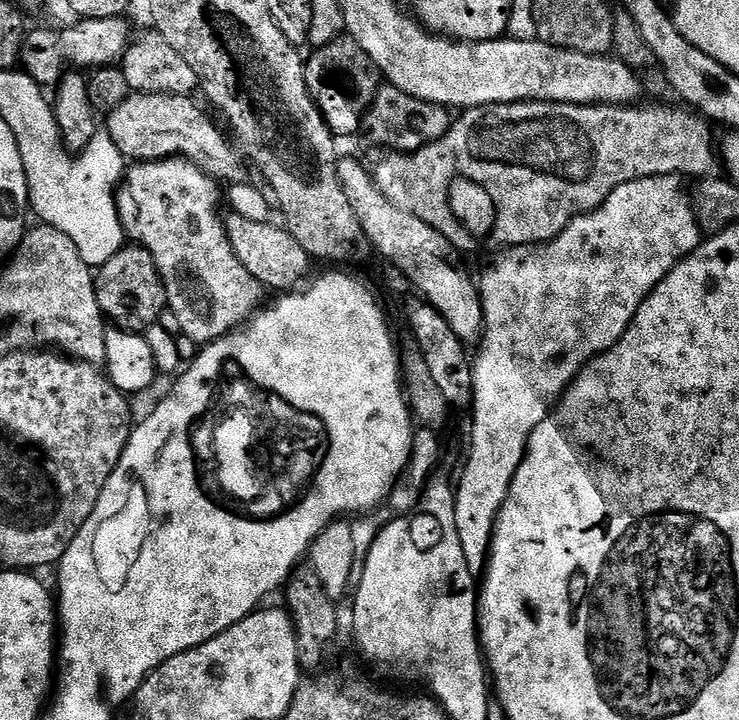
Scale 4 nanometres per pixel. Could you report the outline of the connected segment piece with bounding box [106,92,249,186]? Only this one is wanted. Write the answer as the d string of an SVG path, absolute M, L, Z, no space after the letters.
M132 92L126 98L126 102L122 102L122 106L118 106L114 111L107 113L106 130L110 134L110 138L114 138L114 146L118 146L118 150L129 161L143 162L146 160L183 158L189 160L192 164L196 164L217 182L223 182L228 186L245 183L249 179L249 165L246 163L245 157L241 155L233 141L226 135L225 129L223 127L220 129L194 101L195 99L186 96Z

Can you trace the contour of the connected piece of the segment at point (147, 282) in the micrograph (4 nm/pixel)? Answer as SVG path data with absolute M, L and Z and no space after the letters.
M129 243L120 248L114 258L101 266L94 276L98 306L109 325L124 332L143 333L150 326L160 322L160 316L168 308L166 286L160 277L158 266L150 250L138 244Z

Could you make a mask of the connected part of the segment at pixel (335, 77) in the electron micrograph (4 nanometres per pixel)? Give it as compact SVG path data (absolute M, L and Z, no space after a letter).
M347 34L315 49L311 54L313 56L309 55L304 62L304 77L317 110L333 136L343 138L357 135L369 106L374 102L376 92L382 87L382 77L375 62Z

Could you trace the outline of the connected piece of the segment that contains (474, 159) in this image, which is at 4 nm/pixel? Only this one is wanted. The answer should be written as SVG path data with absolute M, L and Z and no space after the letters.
M525 102L523 104L487 104L481 108L469 108L463 114L457 115L452 121L452 127L442 138L438 138L432 144L418 149L414 153L388 152L374 167L374 179L378 190L394 202L394 206L400 206L414 218L422 218L438 234L446 237L453 249L464 252L476 252L479 248L485 248L491 254L501 250L511 250L521 246L539 246L547 244L549 240L555 240L558 234L570 226L570 222L578 216L584 216L587 212L593 212L598 206L618 190L626 182L634 182L637 178L650 178L651 176L678 176L689 178L712 178L721 171L722 164L718 159L718 144L712 141L713 125L703 116L692 110L680 108L667 108L664 104L644 104L639 106L625 106L622 104L538 104Z

